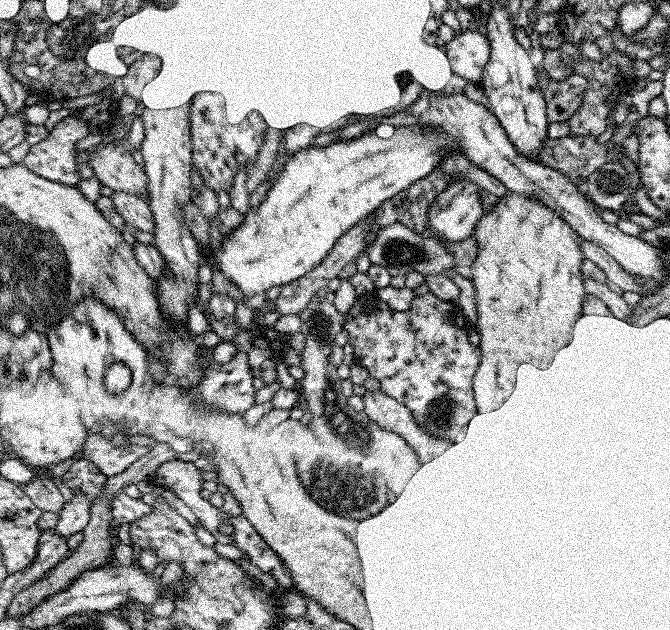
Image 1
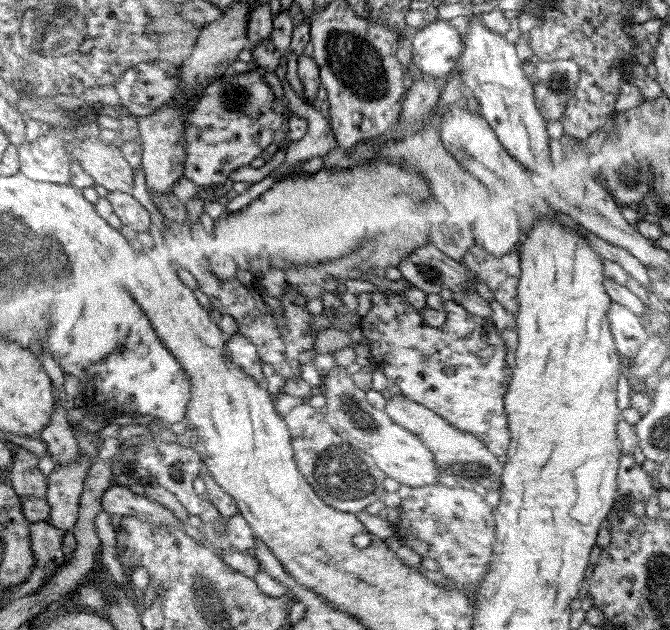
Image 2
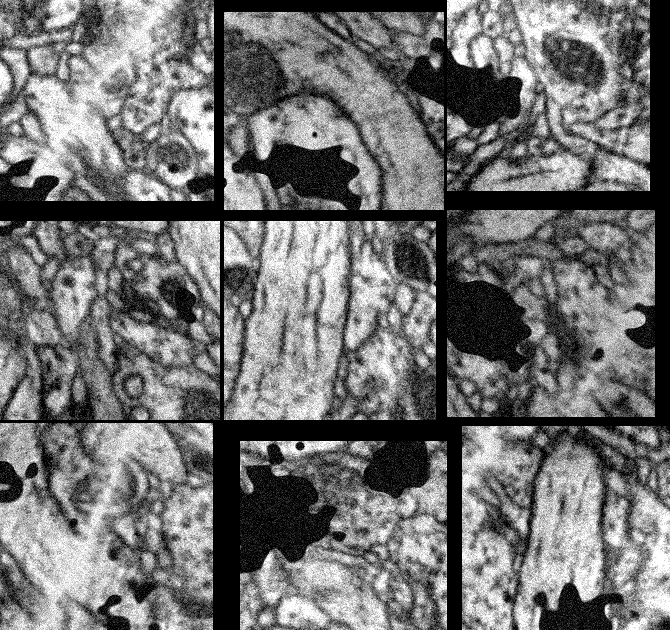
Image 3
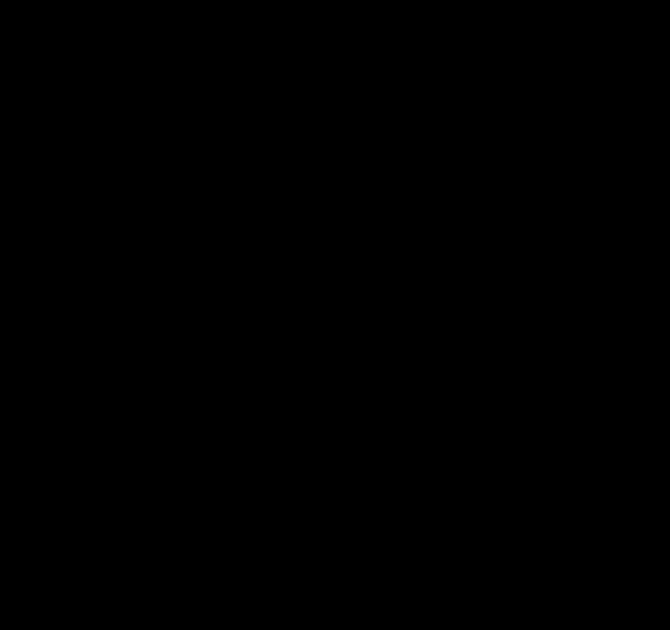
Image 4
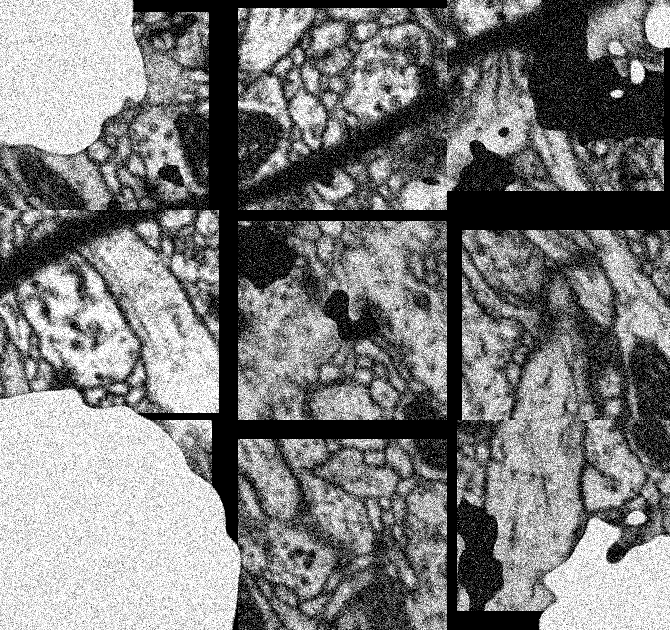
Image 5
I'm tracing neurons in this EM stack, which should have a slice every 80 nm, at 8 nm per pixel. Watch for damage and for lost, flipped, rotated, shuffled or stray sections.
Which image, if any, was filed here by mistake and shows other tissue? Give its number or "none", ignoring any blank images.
none

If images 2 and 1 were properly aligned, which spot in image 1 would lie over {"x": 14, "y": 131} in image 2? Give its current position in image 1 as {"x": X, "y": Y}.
{"x": 22, "y": 132}

